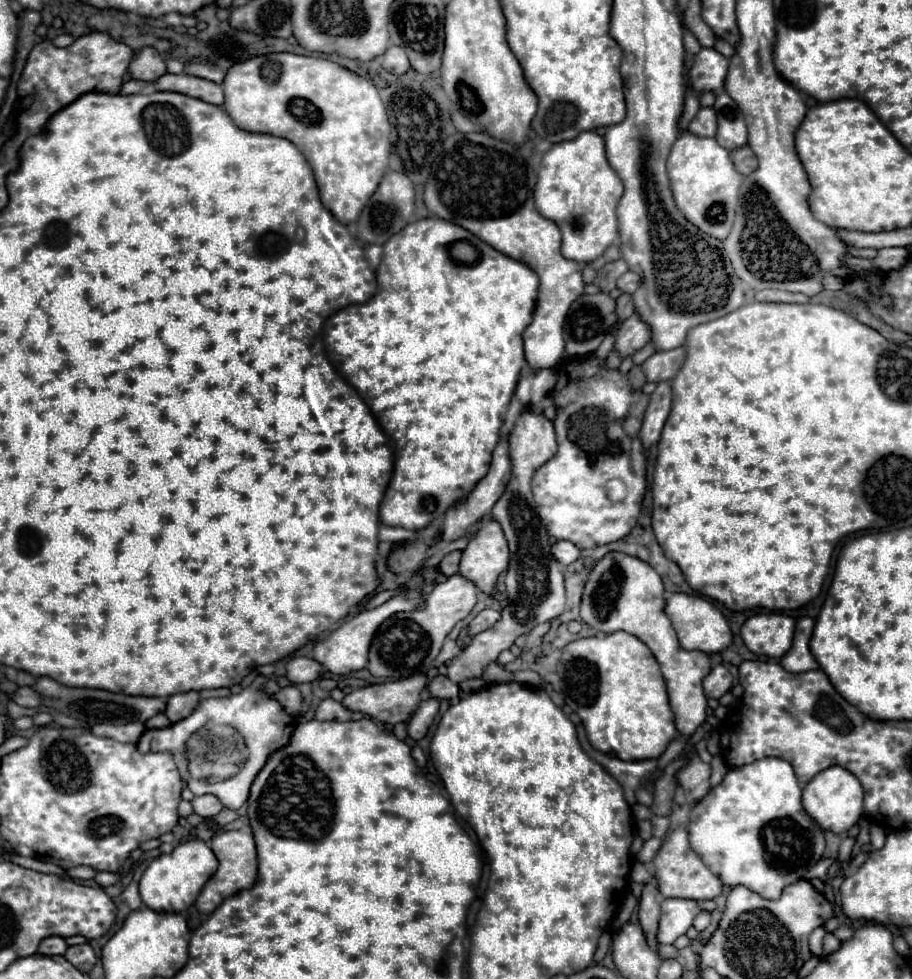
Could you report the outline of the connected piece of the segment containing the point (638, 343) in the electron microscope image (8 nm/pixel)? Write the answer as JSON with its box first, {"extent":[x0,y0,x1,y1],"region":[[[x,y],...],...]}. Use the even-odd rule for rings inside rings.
{"extent":[615,313,651,357],"region":[[[633,313],[629,319],[621,323],[615,337],[615,349],[621,353],[621,357],[627,357],[641,349],[649,339],[651,339],[649,325],[637,313]]]}

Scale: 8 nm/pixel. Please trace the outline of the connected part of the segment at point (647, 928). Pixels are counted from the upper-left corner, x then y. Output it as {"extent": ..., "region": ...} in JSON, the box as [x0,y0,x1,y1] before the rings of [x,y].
{"extent":[639,879,661,951],"region":[[[651,879],[649,883],[645,883],[641,899],[639,899],[639,925],[653,951],[657,951],[655,933],[657,933],[657,925],[659,925],[659,901],[661,901],[661,895],[659,895],[657,883],[655,883],[655,879]]]}

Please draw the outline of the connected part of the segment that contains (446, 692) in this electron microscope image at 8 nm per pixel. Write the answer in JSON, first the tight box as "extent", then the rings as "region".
{"extent":[427,675,459,699],"region":[[[439,675],[439,677],[431,679],[427,689],[431,691],[431,695],[435,699],[457,699],[459,697],[459,687],[455,683],[451,683],[445,675]]]}

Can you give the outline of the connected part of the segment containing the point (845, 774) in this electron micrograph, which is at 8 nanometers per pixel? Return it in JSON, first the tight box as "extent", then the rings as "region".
{"extent":[801,767,863,835],"region":[[[829,767],[805,785],[801,803],[803,809],[821,825],[821,829],[829,829],[835,835],[841,835],[857,825],[863,813],[863,787],[859,779],[855,779],[855,775],[849,771],[843,771],[843,767]]]}

